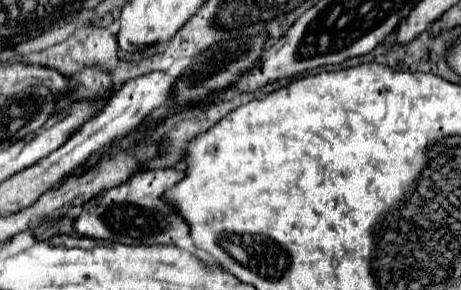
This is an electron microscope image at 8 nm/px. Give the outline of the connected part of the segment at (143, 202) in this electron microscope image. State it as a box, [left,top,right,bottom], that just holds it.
[73,170,189,244]

